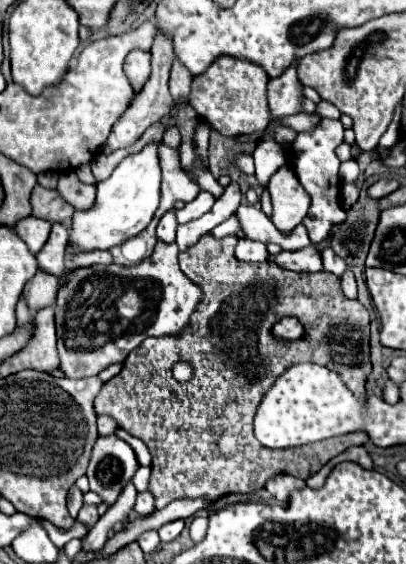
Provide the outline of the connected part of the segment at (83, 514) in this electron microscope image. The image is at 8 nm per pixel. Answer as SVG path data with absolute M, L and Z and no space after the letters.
M84 505L80 509L80 513L78 513L78 521L82 521L88 527L92 527L98 519L100 519L100 515L98 515L98 507L96 505Z

